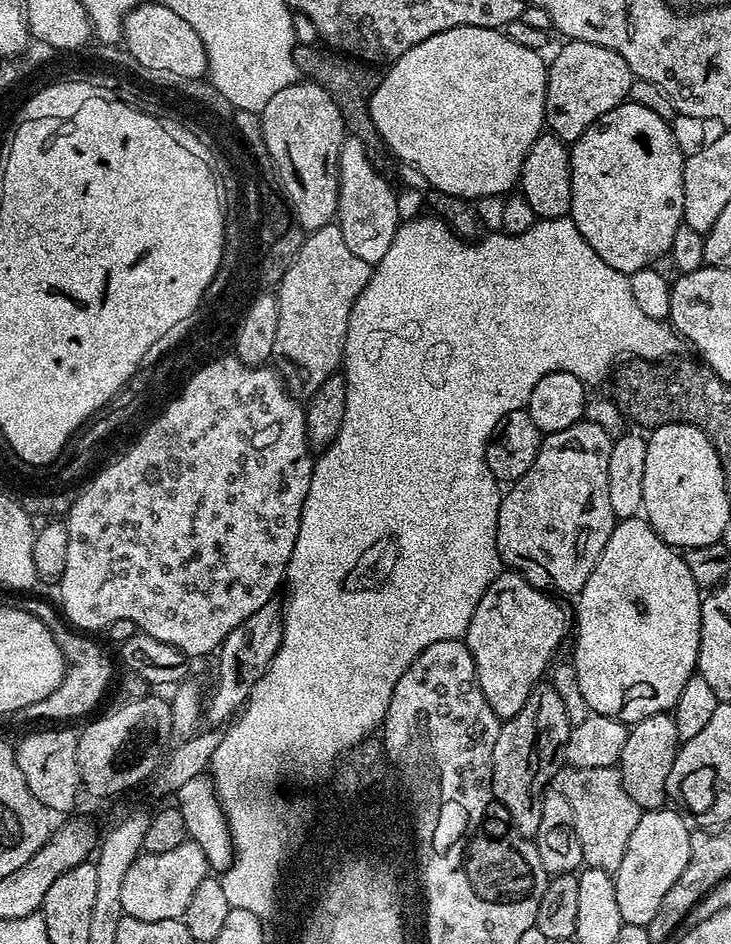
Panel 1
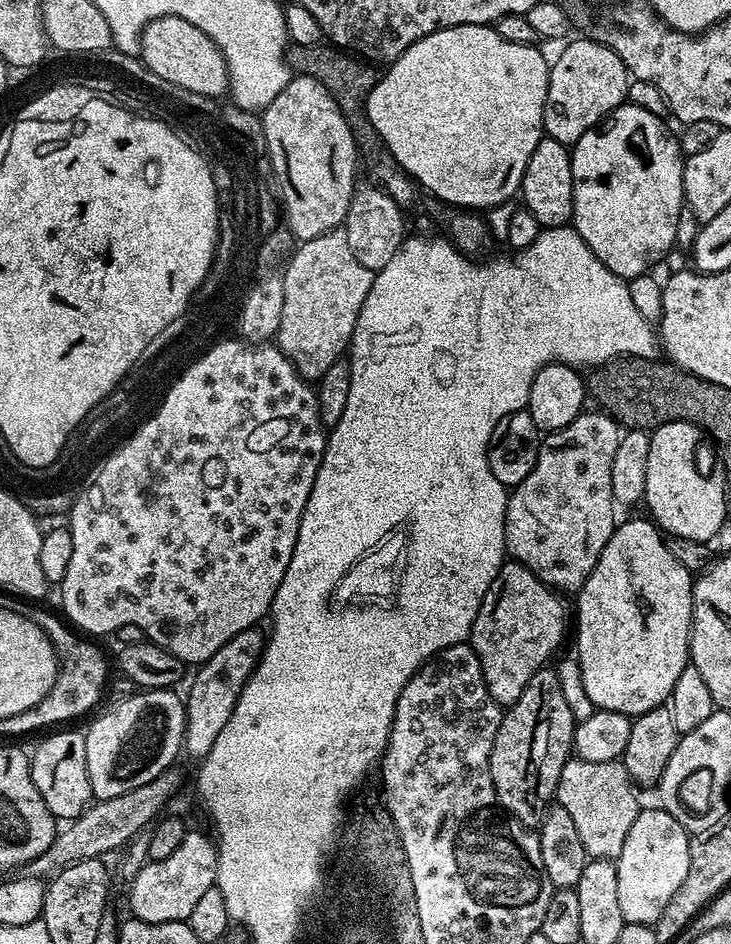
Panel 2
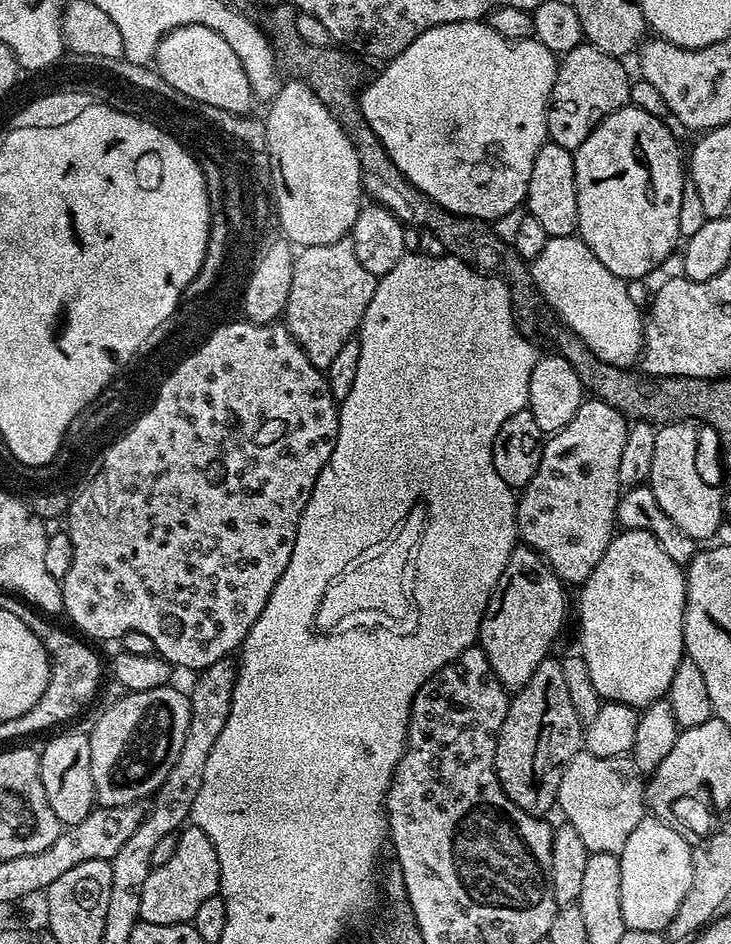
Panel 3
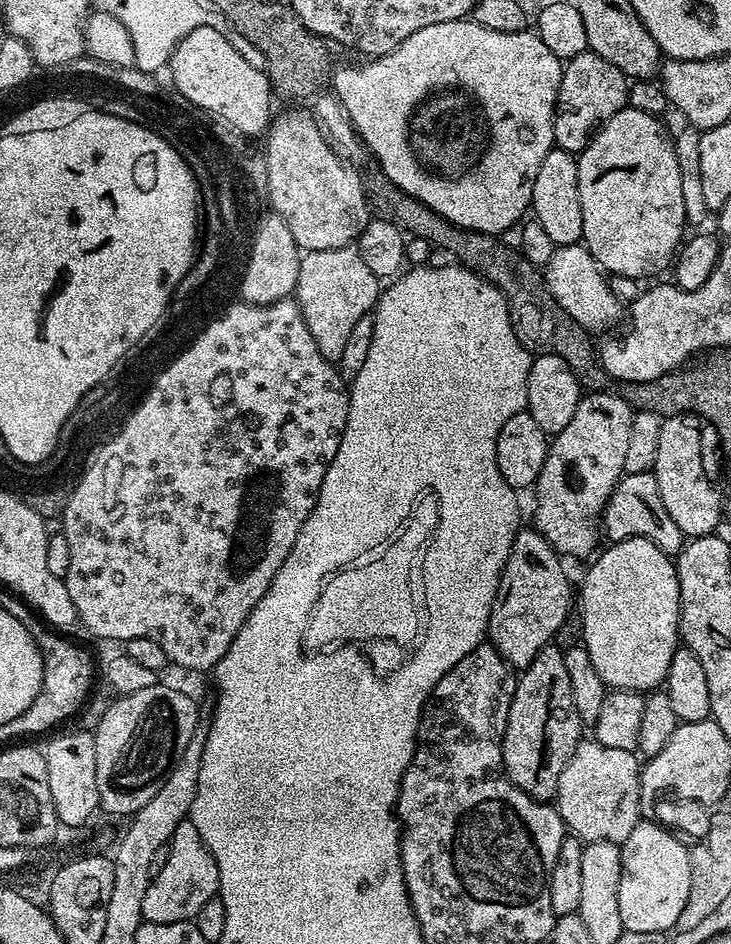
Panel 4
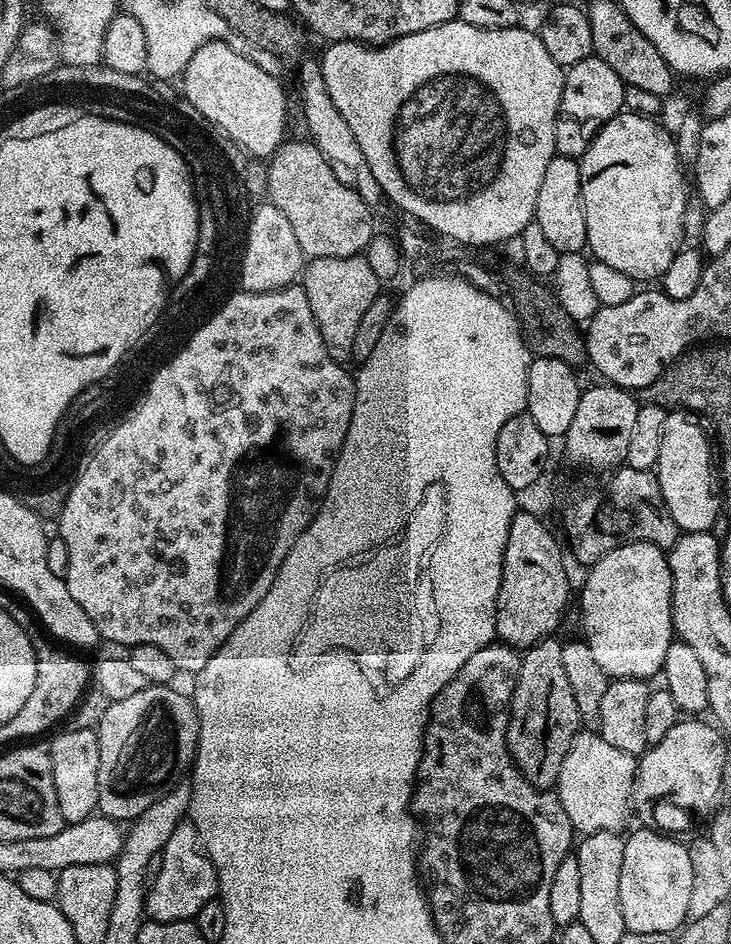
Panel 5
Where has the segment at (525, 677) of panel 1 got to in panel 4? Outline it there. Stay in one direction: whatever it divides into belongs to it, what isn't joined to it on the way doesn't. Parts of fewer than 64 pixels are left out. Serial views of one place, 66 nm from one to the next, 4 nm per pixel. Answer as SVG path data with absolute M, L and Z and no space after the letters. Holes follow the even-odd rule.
M524 526L517 532L514 542L510 546L510 554L506 558L506 566L502 570L500 585L496 591L496 597L490 610L490 622L488 623L487 639L493 648L498 650L500 657L509 666L516 670L523 670L539 652L549 647L556 636L556 631L564 624L568 616L568 607L574 604L574 588L568 585L568 576L564 573L565 561L559 552L552 547L552 543L546 539L535 527Z

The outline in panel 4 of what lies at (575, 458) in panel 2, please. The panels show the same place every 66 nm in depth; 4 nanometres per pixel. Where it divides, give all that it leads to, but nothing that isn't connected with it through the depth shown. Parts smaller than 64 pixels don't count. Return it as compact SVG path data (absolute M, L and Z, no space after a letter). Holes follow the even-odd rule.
M592 390L581 395L578 410L574 410L574 418L566 430L555 433L551 437L546 462L542 462L542 470L534 485L536 492L536 521L534 527L561 557L584 556L596 544L596 532L601 531L604 507L608 505L610 494L616 488L620 477L625 475L626 450L630 443L630 426L634 415L633 408L624 401L623 395L612 393L612 390Z

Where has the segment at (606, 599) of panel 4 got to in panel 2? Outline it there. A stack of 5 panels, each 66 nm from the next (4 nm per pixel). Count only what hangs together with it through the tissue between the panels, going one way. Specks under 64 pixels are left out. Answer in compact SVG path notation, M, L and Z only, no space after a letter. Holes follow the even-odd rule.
M651 519L628 520L625 524L624 521L617 523L614 534L610 534L610 542L606 542L606 546L602 550L602 554L590 574L590 578L586 578L586 582L578 589L578 595L575 597L577 600L576 652L574 652L574 658L580 663L582 683L586 685L586 694L590 694L593 709L602 712L617 712L618 714L626 714L635 718L669 703L674 690L674 682L678 682L678 674L682 674L682 670L689 667L690 664L688 647L692 637L693 583L693 573L689 572L686 566L682 566L682 562L678 562L678 558L674 558L674 554L670 554L665 533L661 532Z

